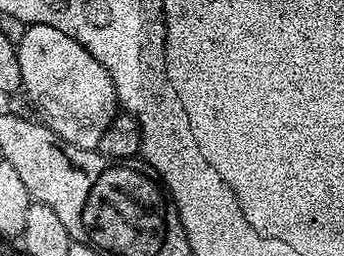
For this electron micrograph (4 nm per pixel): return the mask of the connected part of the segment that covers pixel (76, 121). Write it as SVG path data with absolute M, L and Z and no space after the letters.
M29 25L18 46L22 92L27 101L44 113L46 125L61 139L82 149L98 150L105 127L113 123L121 109L109 71L77 39L65 35L65 31L57 31L57 27Z

